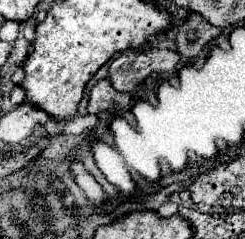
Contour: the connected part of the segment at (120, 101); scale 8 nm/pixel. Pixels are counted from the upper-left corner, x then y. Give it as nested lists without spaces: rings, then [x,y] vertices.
[[[100,80],[92,92],[90,92],[90,102],[88,102],[88,112],[98,114],[106,110],[120,110],[130,104],[130,94],[120,94],[112,88],[110,80]]]

